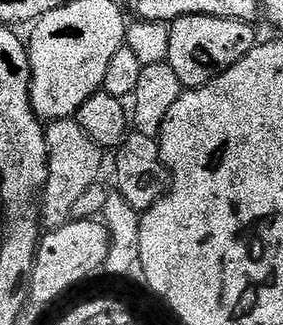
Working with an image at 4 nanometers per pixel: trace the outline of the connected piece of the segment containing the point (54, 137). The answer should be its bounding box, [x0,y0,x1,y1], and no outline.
[40,118,104,231]

